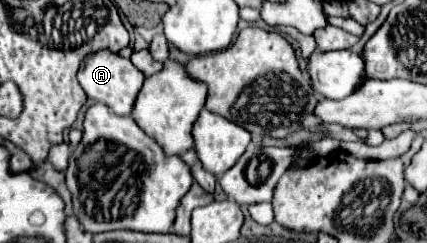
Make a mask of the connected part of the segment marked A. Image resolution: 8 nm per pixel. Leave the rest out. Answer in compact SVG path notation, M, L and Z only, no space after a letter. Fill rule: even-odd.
M97 51L87 55L79 67L77 77L89 99L105 103L117 115L131 115L135 97L141 91L143 79L145 79L145 75L131 63L131 59L123 59L111 51Z

